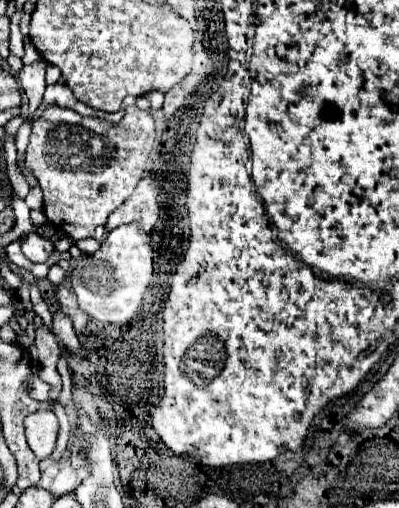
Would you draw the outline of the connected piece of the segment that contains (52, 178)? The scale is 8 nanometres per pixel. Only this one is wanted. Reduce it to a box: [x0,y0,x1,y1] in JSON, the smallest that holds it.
[25,106,153,242]

